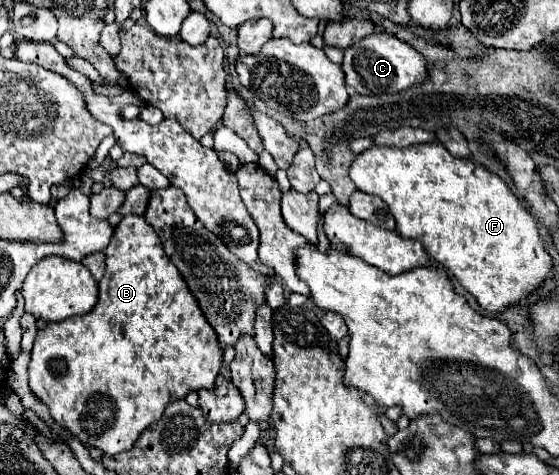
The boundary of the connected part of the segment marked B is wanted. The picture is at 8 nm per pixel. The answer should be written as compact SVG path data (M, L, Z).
M140 215L122 217L122 221L114 227L114 235L110 239L110 245L104 249L104 255L106 255L106 273L104 273L102 281L98 283L98 287L100 287L98 303L86 315L70 317L70 319L64 319L60 323L46 323L46 327L38 331L38 337L34 341L34 349L32 349L32 361L30 361L30 367L28 367L28 375L30 375L32 391L38 395L40 401L44 401L50 407L50 415L62 427L70 429L72 435L76 435L82 443L94 445L100 451L104 451L106 455L116 455L120 451L130 449L136 443L136 439L140 437L140 433L162 417L168 403L184 399L190 391L214 389L214 379L220 373L220 367L222 367L222 361L224 361L224 349L220 347L220 341L218 341L218 335L216 335L214 327L206 321L206 317L204 317L204 313L198 305L198 299L194 299L194 295L190 293L190 289L188 289L186 281L182 279L180 271L170 261L170 257L166 257L160 237L146 223L144 217L140 217Z

